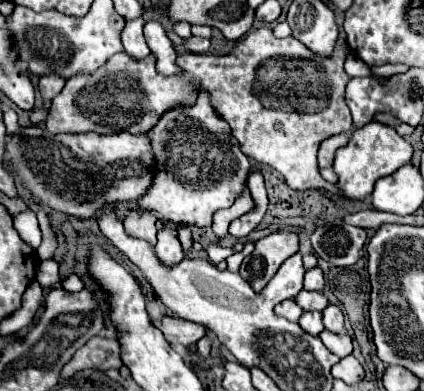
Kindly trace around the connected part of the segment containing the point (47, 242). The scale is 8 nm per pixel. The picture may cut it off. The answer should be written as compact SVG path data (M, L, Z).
M40 209L36 213L36 216L42 232L42 242L39 248L36 250L36 253L40 261L44 261L53 256L57 248L57 239L52 231L46 212L43 209Z

